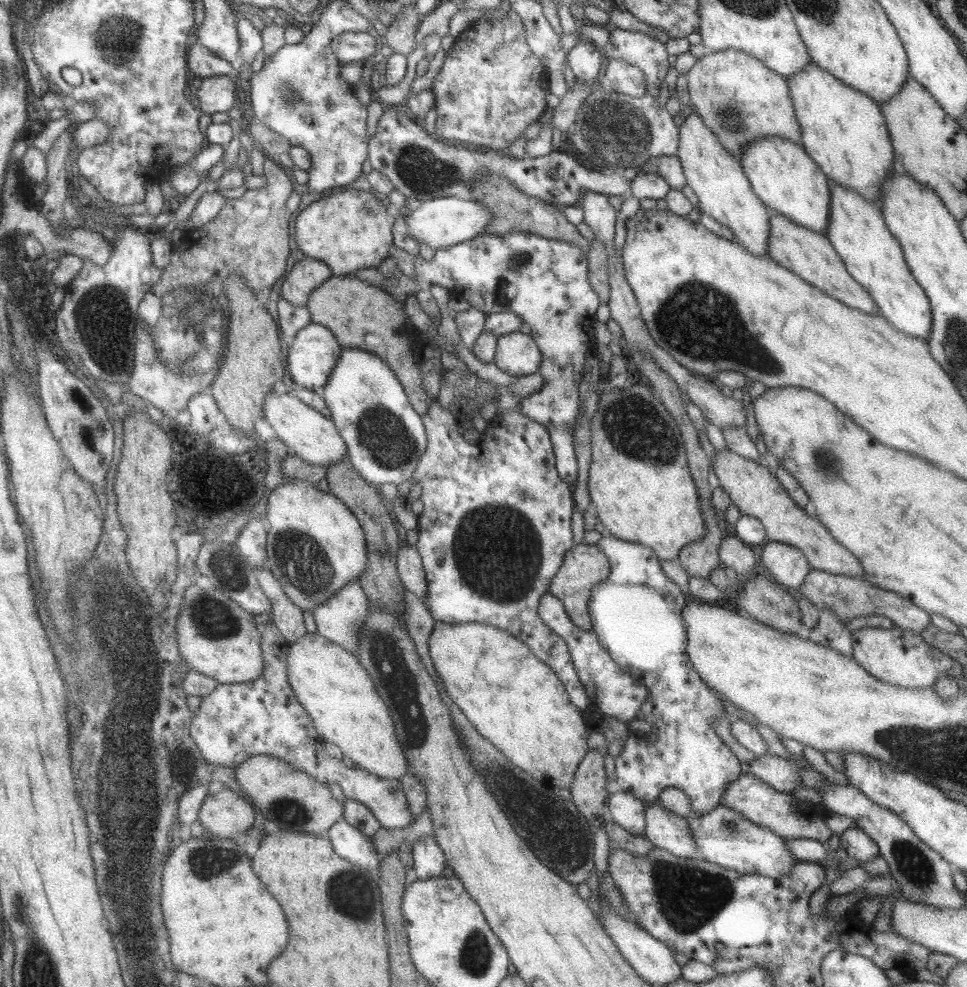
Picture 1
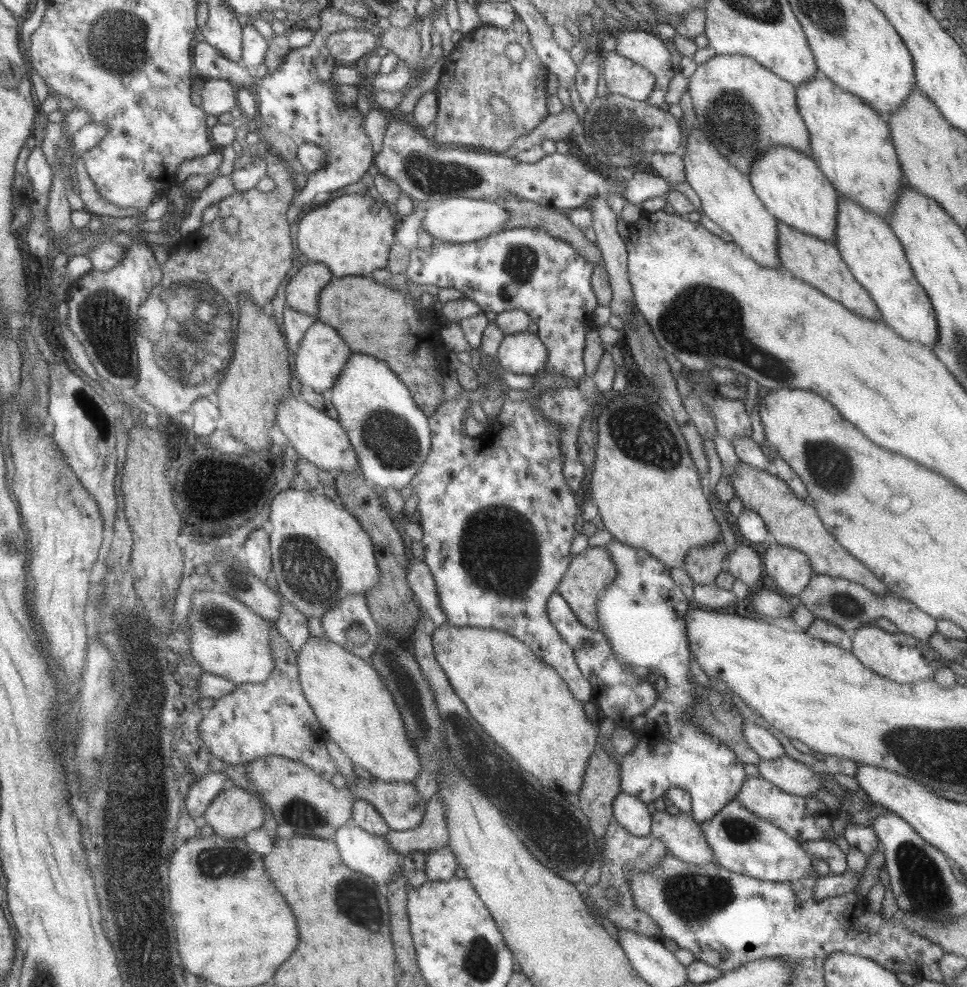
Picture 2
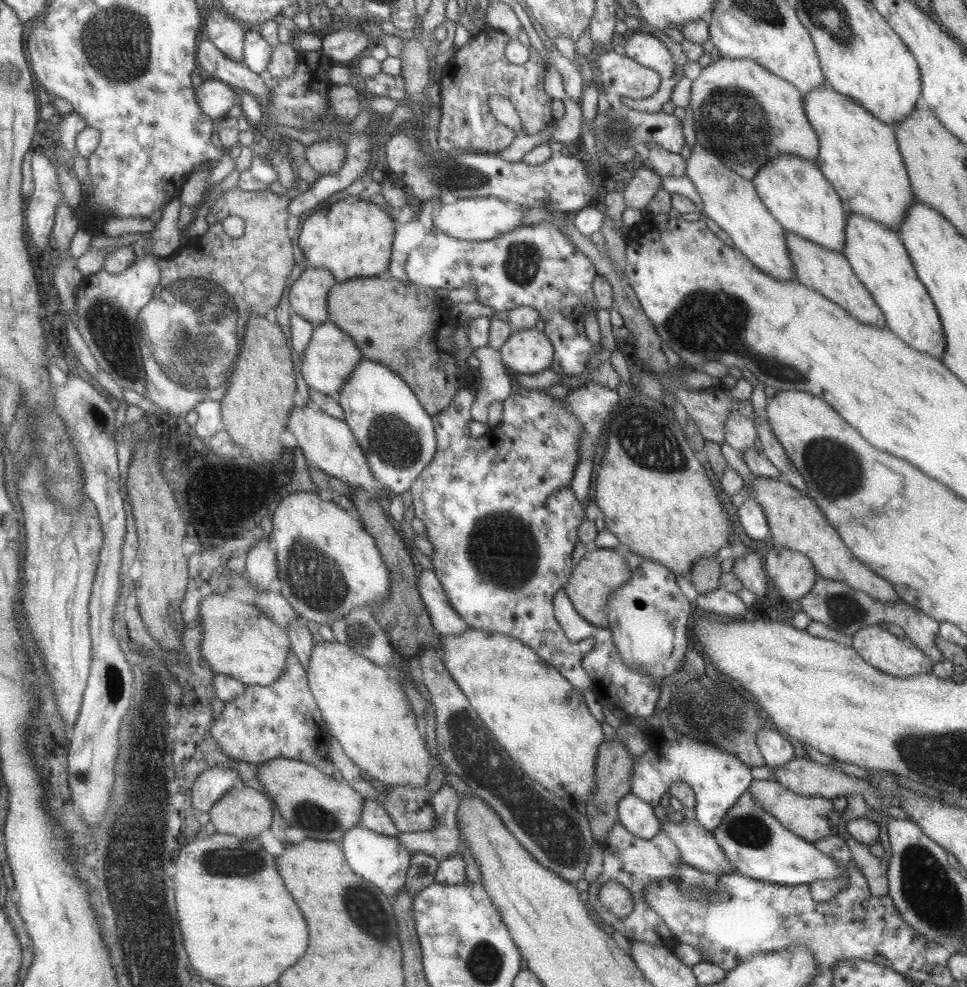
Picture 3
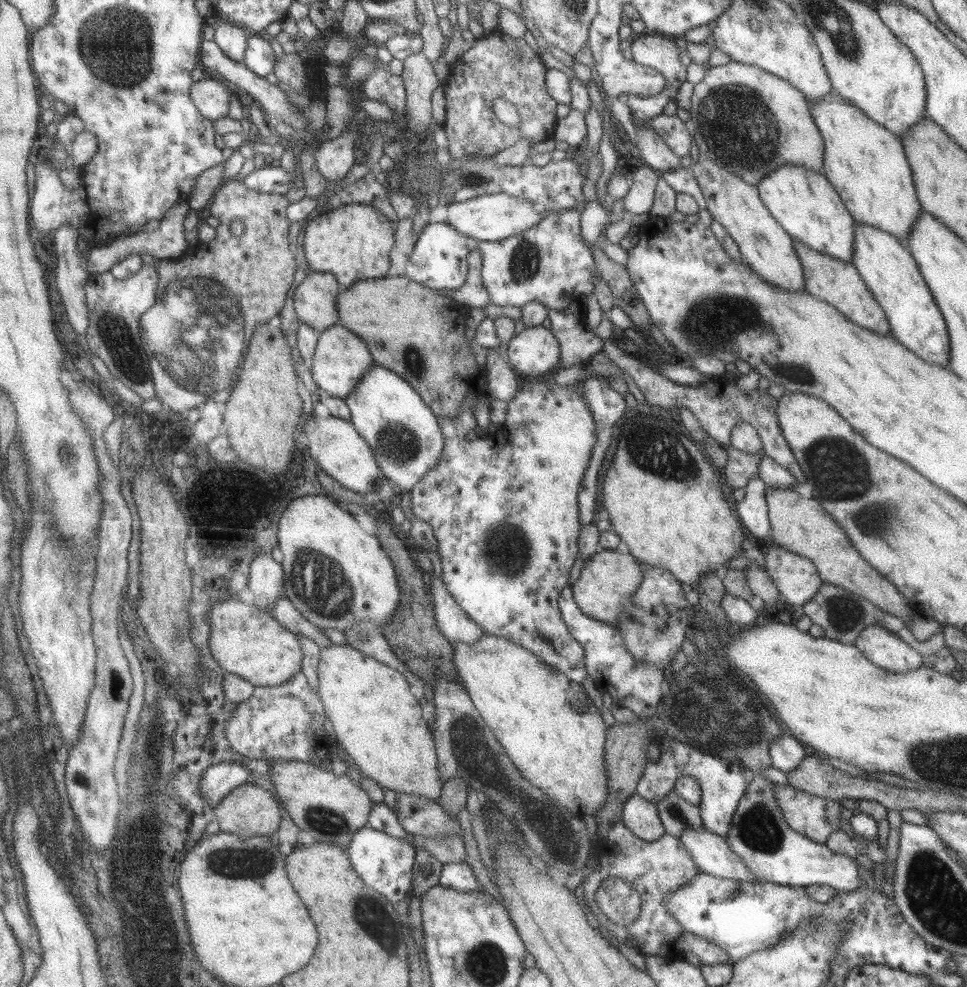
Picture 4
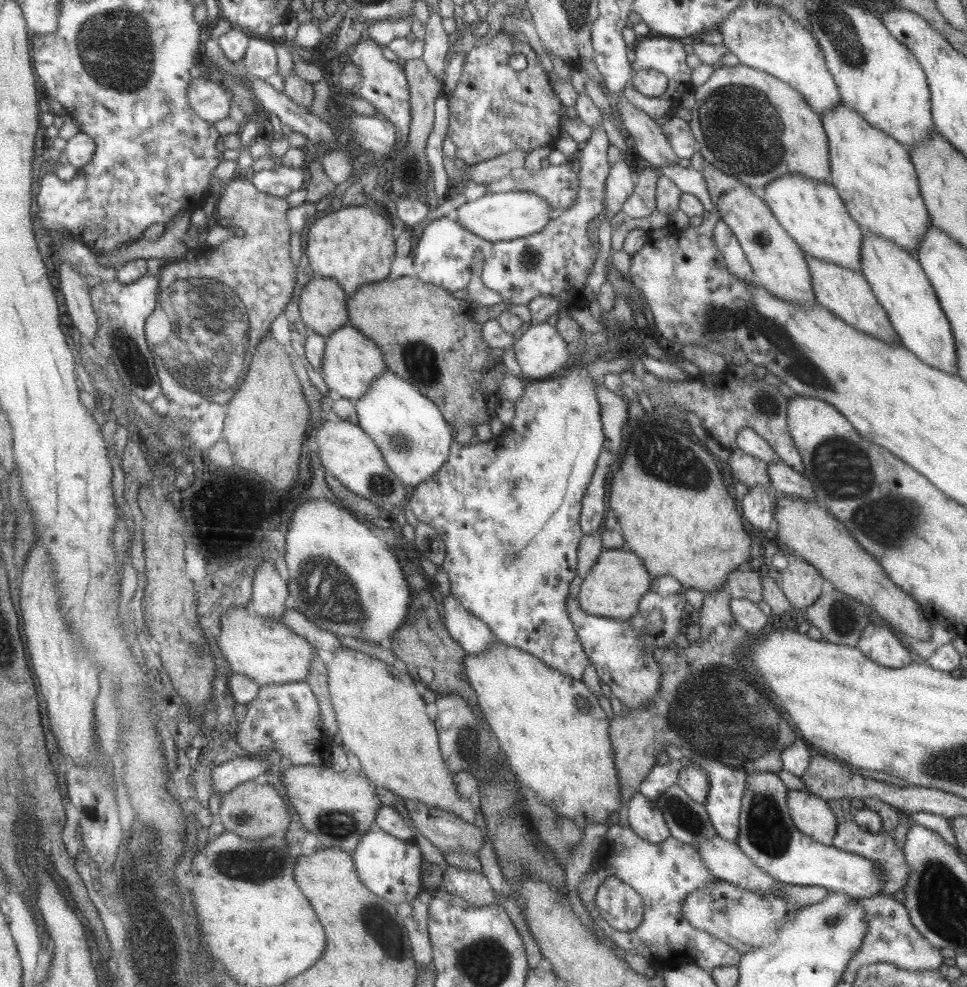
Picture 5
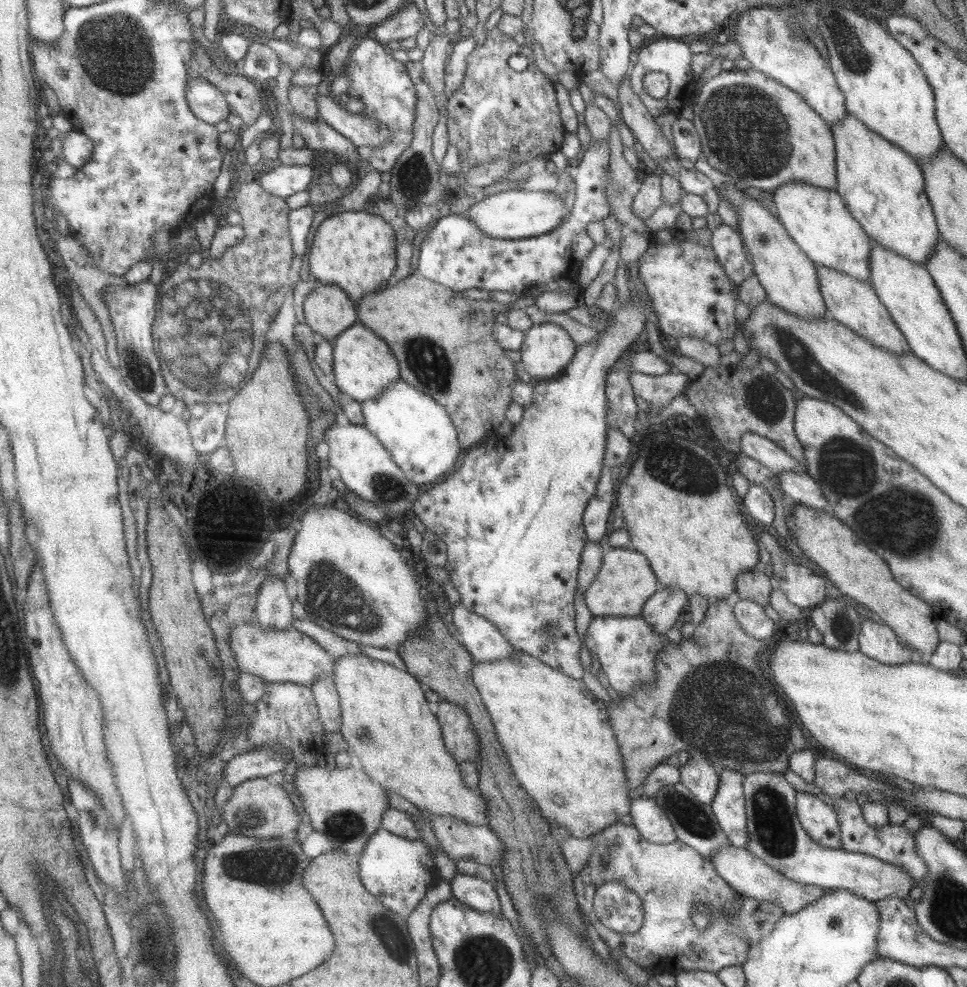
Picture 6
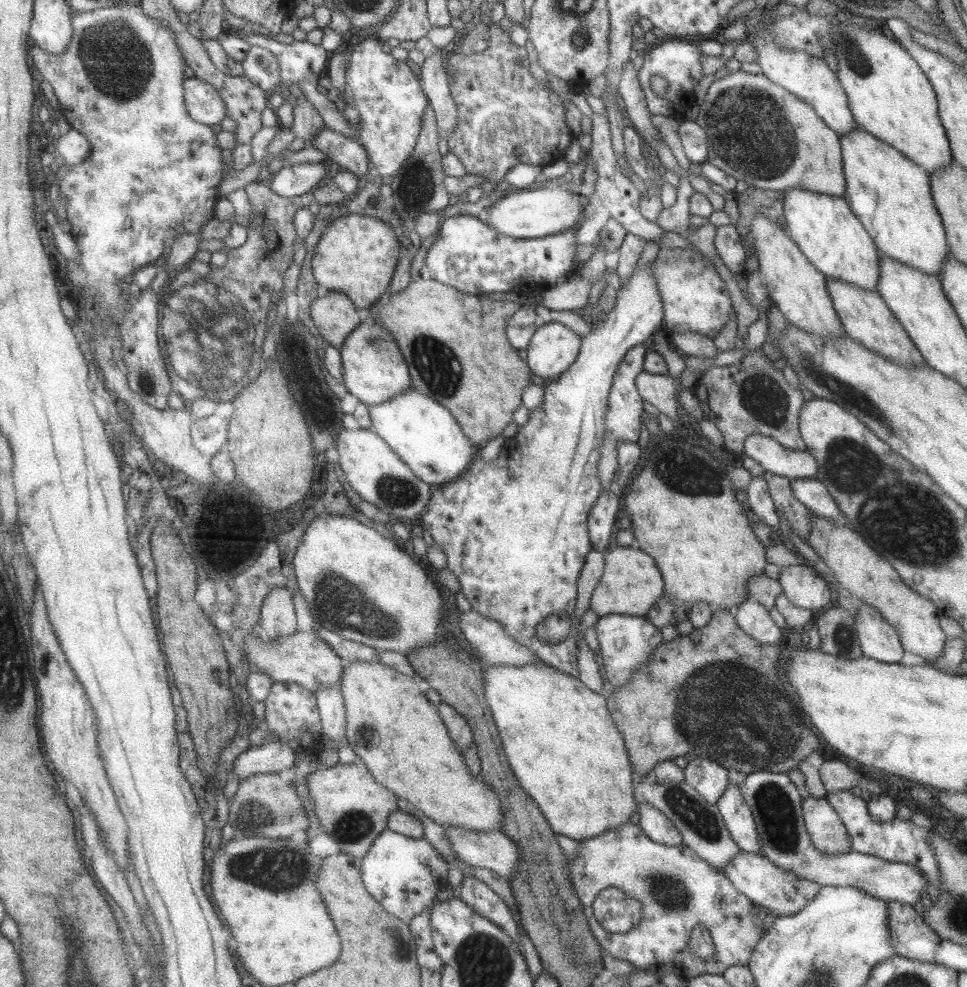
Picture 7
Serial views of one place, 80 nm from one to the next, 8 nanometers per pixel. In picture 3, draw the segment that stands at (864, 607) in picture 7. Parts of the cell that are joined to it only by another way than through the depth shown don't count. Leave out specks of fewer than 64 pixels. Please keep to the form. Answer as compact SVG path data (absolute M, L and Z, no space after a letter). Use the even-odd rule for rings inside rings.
M873 625L860 628L851 637L853 650L879 672L897 678L932 672L932 660L926 657L906 636L898 638L896 635L890 634L887 629L883 629L882 626Z

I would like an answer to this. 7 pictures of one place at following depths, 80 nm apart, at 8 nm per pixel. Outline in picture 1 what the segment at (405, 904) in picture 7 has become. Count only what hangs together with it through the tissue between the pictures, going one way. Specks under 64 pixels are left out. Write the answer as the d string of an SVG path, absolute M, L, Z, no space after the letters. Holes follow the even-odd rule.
M345 818L332 826L329 838L339 856L362 866L365 871L369 868L378 870L384 859L372 844L372 837L349 824Z

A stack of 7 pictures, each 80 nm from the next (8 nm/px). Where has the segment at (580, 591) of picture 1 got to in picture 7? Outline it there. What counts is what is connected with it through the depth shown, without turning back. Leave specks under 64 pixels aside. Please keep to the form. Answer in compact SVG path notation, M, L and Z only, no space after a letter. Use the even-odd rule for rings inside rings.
M612 543L604 553L602 575L591 594L589 608L598 617L609 614L643 617L663 595L663 579L654 560L642 550Z

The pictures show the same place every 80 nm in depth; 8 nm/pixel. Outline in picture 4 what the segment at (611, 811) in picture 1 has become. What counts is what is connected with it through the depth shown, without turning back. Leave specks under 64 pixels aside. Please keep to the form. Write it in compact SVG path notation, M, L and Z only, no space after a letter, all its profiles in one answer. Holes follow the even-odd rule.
M633 793L623 804L620 822L641 840L651 842L665 834L656 803Z

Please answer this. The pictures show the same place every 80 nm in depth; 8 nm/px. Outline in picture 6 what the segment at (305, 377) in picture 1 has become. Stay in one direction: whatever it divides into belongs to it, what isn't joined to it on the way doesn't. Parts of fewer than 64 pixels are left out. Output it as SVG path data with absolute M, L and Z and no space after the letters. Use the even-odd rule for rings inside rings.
M357 321L335 339L335 384L351 398L361 403L376 399L376 396L379 396L388 384L399 379L402 379L402 376L397 357L391 352L391 347L376 332L367 328L366 324Z

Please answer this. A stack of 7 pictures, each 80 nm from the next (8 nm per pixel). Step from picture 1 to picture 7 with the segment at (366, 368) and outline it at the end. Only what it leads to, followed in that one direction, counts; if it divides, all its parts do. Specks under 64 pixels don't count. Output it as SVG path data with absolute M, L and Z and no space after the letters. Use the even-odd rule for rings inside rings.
M409 387L408 391L393 396L387 402L368 407L374 430L413 469L415 476L431 486L450 483L463 475L479 452L480 445L468 440L449 409L415 387Z

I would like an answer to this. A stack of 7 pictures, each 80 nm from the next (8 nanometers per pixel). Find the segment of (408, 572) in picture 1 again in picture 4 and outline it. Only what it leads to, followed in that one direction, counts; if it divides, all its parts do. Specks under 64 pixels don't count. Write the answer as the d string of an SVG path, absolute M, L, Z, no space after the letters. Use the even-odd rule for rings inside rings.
M430 575L427 579L438 627L451 643L472 643L477 640L477 637L485 634L478 624L469 620L469 617L449 595L448 587L442 578Z

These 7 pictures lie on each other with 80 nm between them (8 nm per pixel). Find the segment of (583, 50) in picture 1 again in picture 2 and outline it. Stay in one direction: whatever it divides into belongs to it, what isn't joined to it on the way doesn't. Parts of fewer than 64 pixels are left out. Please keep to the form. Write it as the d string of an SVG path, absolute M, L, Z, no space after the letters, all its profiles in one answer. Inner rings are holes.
M585 48L586 52L581 62L576 64L576 73L574 74L574 85L582 104L586 107L595 97L595 87L597 86L597 76L599 76L599 64L597 56L602 52L590 51Z

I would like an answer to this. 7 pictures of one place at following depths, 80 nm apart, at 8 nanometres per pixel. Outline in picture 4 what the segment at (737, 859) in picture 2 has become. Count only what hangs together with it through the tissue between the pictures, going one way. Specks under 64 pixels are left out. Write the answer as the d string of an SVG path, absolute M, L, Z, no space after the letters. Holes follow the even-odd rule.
M755 773L733 811L731 827L724 834L726 845L741 859L753 878L790 887L826 884L839 893L869 883L868 875L861 875L860 865L853 861L853 857L831 852L824 844L795 832L785 822L772 795L772 784Z

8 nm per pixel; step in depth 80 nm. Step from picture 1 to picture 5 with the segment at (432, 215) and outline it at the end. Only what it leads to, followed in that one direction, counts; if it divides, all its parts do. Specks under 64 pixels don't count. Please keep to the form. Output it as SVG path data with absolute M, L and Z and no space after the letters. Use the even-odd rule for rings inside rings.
M508 191L501 193L485 192L477 199L467 200L466 203L450 204L451 208L457 211L457 221L464 228L467 228L469 232L472 232L476 236L481 237L483 240L489 240L492 242L508 241L516 238L521 238L530 235L532 232L537 232L540 228L545 226L545 223L549 220L551 215L554 215L557 211L552 210L550 206L540 196L535 196L529 192Z

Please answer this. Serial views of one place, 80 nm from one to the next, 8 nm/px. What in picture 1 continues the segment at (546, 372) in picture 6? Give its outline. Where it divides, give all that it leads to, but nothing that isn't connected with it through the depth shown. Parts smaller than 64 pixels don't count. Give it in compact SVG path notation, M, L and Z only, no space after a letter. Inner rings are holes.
M513 331L497 337L492 363L508 375L518 377L537 372L541 353L530 335Z

